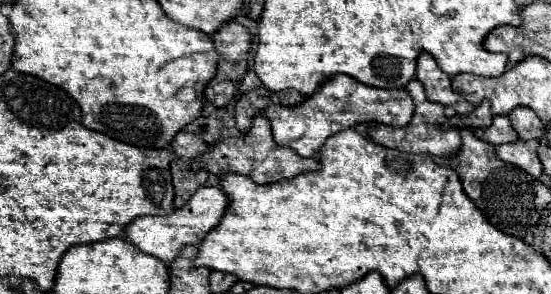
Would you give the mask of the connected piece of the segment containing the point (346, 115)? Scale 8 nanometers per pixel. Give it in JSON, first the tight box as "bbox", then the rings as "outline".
{"bbox":[265,75,413,157],"outline":[[[335,75],[327,83],[323,83],[317,93],[309,95],[303,103],[295,107],[283,107],[283,105],[269,105],[265,107],[265,115],[271,121],[275,143],[281,147],[293,149],[301,157],[313,157],[325,139],[333,133],[339,133],[347,127],[353,127],[355,123],[363,121],[377,121],[393,127],[407,125],[413,117],[413,101],[405,93],[405,89],[391,91],[391,89],[375,89],[369,85],[359,83],[357,79],[351,79],[349,75]]]}

